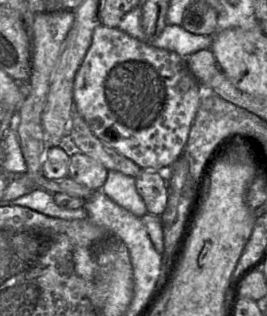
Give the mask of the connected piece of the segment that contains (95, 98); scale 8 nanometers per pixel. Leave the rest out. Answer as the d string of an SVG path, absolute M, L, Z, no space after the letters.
M99 25L78 68L73 84L74 112L83 117L93 134L132 160L141 170L171 166L183 153L202 101L202 87L179 54L141 42L118 27Z

